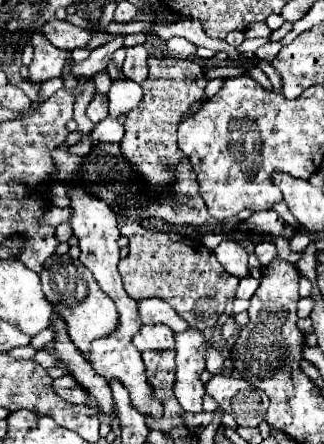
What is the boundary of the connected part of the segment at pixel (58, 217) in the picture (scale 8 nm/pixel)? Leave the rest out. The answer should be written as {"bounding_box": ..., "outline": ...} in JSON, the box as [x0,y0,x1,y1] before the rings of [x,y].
{"bounding_box":[43,207,71,227],"outline":[[[51,207],[45,217],[43,217],[43,223],[49,223],[53,227],[57,227],[59,223],[67,223],[69,221],[69,215],[71,215],[71,209],[59,209],[59,207]]]}

